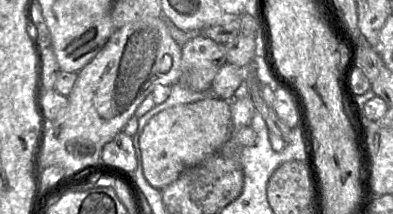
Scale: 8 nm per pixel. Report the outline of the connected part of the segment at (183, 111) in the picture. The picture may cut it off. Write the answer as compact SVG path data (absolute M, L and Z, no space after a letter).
M209 96L192 103L179 104L154 115L145 125L139 147L147 182L162 190L189 167L217 154L230 139L233 123L230 101Z

